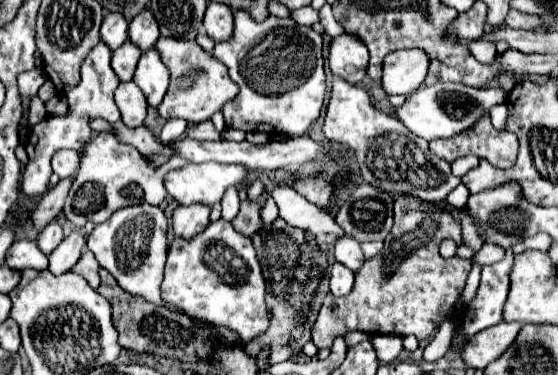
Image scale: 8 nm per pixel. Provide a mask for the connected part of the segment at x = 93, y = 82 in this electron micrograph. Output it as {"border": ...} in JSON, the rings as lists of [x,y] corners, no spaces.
{"border":[[[99,42],[89,56],[85,58],[81,66],[81,82],[67,92],[67,102],[69,102],[69,116],[59,118],[59,116],[49,116],[41,124],[33,126],[29,130],[29,138],[25,142],[25,150],[29,156],[27,166],[23,168],[23,178],[21,178],[21,192],[27,196],[39,196],[47,190],[49,176],[51,176],[51,156],[61,150],[61,148],[71,148],[71,150],[83,150],[91,136],[89,128],[89,118],[105,118],[107,122],[117,122],[119,120],[119,110],[113,100],[113,92],[119,84],[117,74],[111,68],[111,50],[105,46],[105,42]]]}

